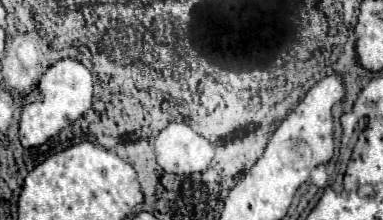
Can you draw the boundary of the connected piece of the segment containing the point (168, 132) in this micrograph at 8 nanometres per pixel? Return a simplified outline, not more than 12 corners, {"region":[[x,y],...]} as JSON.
{"region":[[172,121],[154,139],[158,165],[202,173],[214,145]]}

